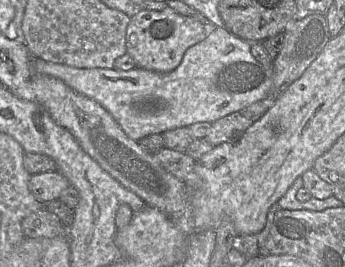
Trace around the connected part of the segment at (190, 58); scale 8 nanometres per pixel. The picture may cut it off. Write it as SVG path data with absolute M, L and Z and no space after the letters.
M216 27L204 40L188 48L179 66L167 73L144 68L133 68L128 71L115 68L75 68L36 57L32 58L32 68L38 74L60 79L75 92L95 100L134 141L151 134L162 134L175 128L188 127L198 122L212 124L265 98L271 88L273 76L272 65L263 65L257 61L251 53L249 43L222 27Z

